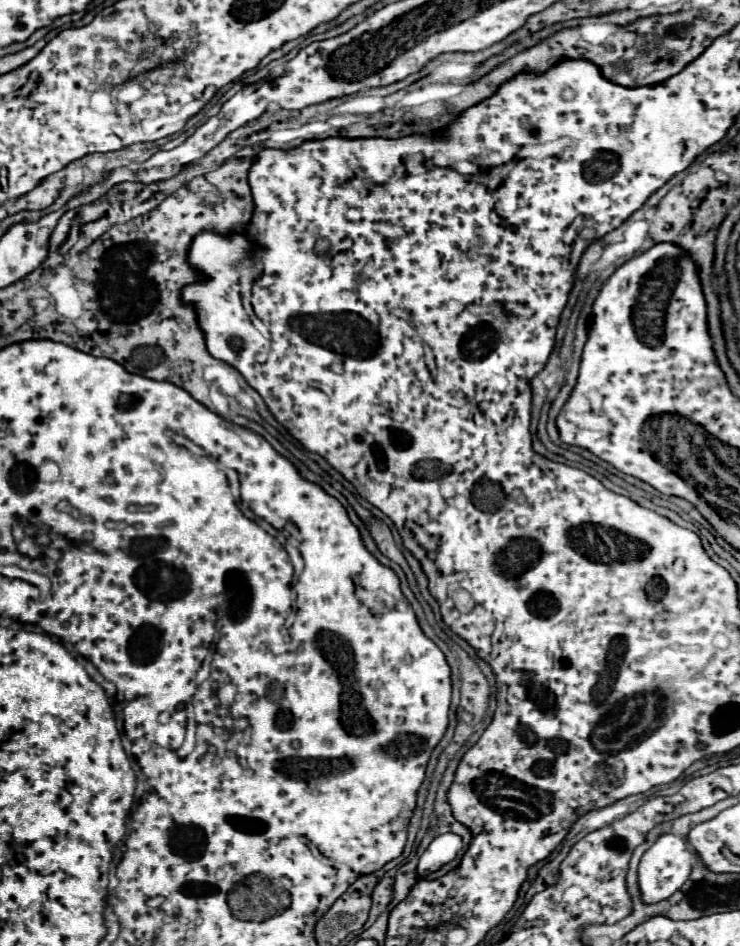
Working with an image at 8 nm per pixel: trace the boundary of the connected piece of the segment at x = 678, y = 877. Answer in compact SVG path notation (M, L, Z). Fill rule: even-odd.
M665 834L661 836L641 858L639 862L639 870L637 870L637 882L639 882L639 892L641 892L641 900L645 904L655 904L661 902L665 898L669 898L675 890L679 890L683 886L683 882L689 878L691 874L691 866L693 866L693 854L687 848L687 842L679 836L673 834Z

